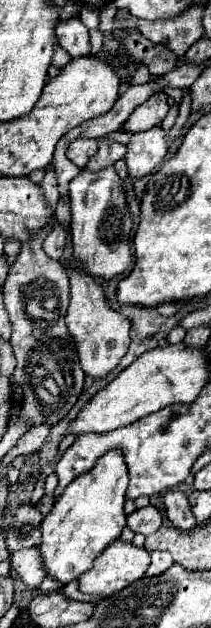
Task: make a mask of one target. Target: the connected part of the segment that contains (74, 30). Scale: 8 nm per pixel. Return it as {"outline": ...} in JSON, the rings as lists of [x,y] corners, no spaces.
{"outline":[[[78,17],[62,21],[56,31],[58,45],[64,47],[70,57],[82,57],[90,53],[90,35]]]}

